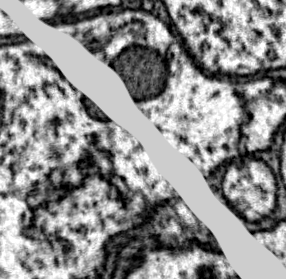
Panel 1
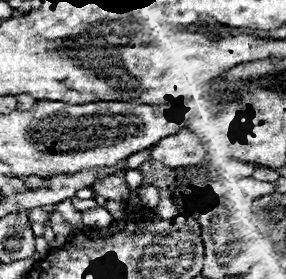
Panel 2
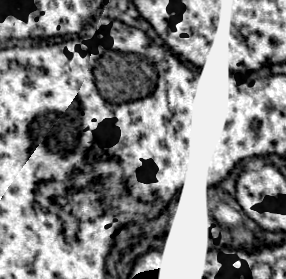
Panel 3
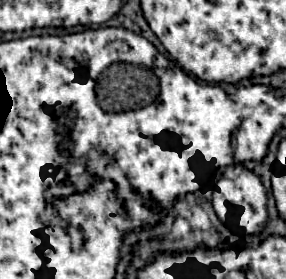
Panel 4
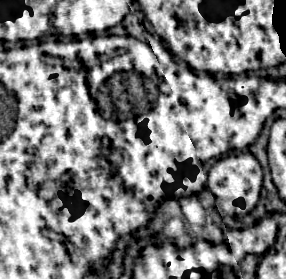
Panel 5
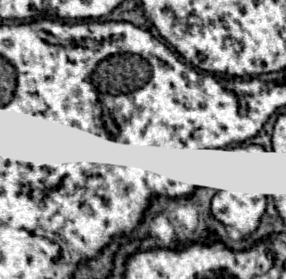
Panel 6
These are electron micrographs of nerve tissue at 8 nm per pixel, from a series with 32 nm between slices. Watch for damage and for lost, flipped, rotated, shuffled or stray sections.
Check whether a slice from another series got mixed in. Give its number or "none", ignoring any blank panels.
2

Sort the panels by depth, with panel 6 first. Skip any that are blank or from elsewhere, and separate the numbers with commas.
6, 5, 1, 4, 3

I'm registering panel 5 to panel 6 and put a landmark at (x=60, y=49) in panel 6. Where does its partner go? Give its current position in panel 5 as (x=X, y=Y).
(x=63, y=70)

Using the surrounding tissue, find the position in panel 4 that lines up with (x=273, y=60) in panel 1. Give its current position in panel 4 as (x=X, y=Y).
(x=264, y=68)

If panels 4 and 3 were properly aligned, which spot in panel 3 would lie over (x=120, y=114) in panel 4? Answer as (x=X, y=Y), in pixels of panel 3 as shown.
(x=121, y=103)

